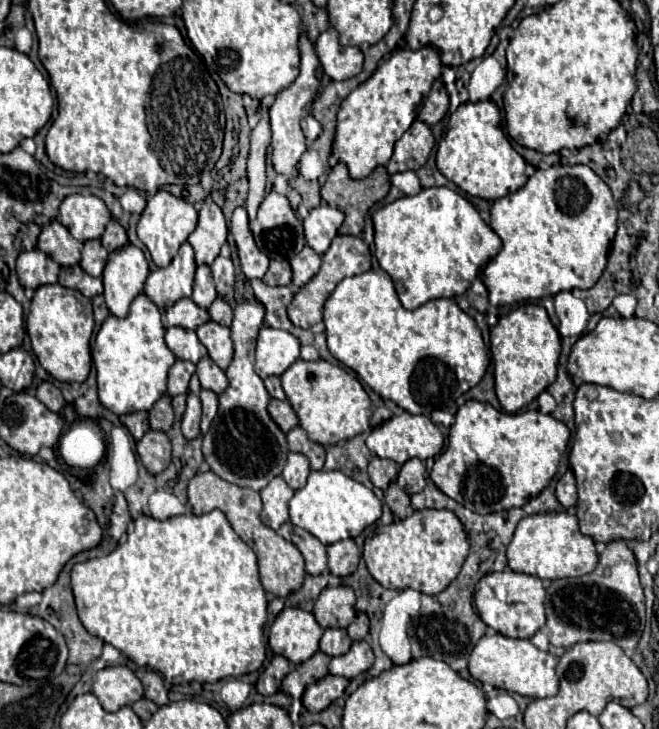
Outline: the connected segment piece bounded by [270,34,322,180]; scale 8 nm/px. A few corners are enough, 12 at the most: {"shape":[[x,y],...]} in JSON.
{"shape":[[306,34],[300,74],[270,106],[272,166],[298,176],[322,68]]}

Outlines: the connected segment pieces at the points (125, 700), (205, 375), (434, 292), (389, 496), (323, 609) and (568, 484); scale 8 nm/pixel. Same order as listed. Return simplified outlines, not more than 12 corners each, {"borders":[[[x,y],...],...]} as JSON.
{"borders":[[[126,666],[96,674],[92,692],[106,712],[140,700],[144,686]],[[208,356],[196,364],[202,388],[222,394],[228,378]],[[450,188],[372,214],[406,310],[462,296],[502,240]],[[396,482],[384,492],[384,502],[398,518],[410,508],[410,496]],[[348,586],[324,588],[314,602],[322,628],[346,628],[356,616]],[[568,470],[556,484],[556,498],[564,508],[576,504],[576,480]]]}

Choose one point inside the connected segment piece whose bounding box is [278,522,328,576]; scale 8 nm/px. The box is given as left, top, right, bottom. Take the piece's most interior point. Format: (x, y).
(314, 552)

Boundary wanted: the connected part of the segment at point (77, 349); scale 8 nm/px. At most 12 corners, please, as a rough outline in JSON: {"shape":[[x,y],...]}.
{"shape":[[78,290],[34,292],[26,330],[60,382],[90,374],[92,304]]}

